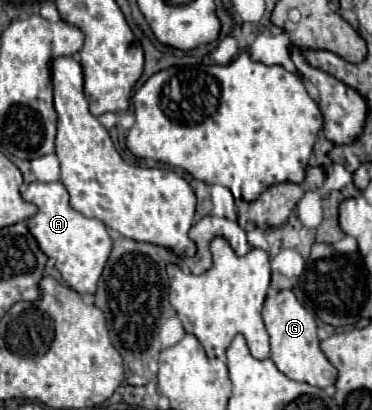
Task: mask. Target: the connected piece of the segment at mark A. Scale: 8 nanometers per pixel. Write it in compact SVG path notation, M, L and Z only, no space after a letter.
M33 181L23 191L23 199L39 207L37 215L33 215L27 221L27 227L31 229L33 237L39 241L43 253L55 259L55 267L63 275L65 283L77 293L95 293L97 281L103 273L103 267L109 259L111 245L113 245L107 227L99 219L89 219L79 211L75 211L69 205L69 193L61 181L55 183Z

